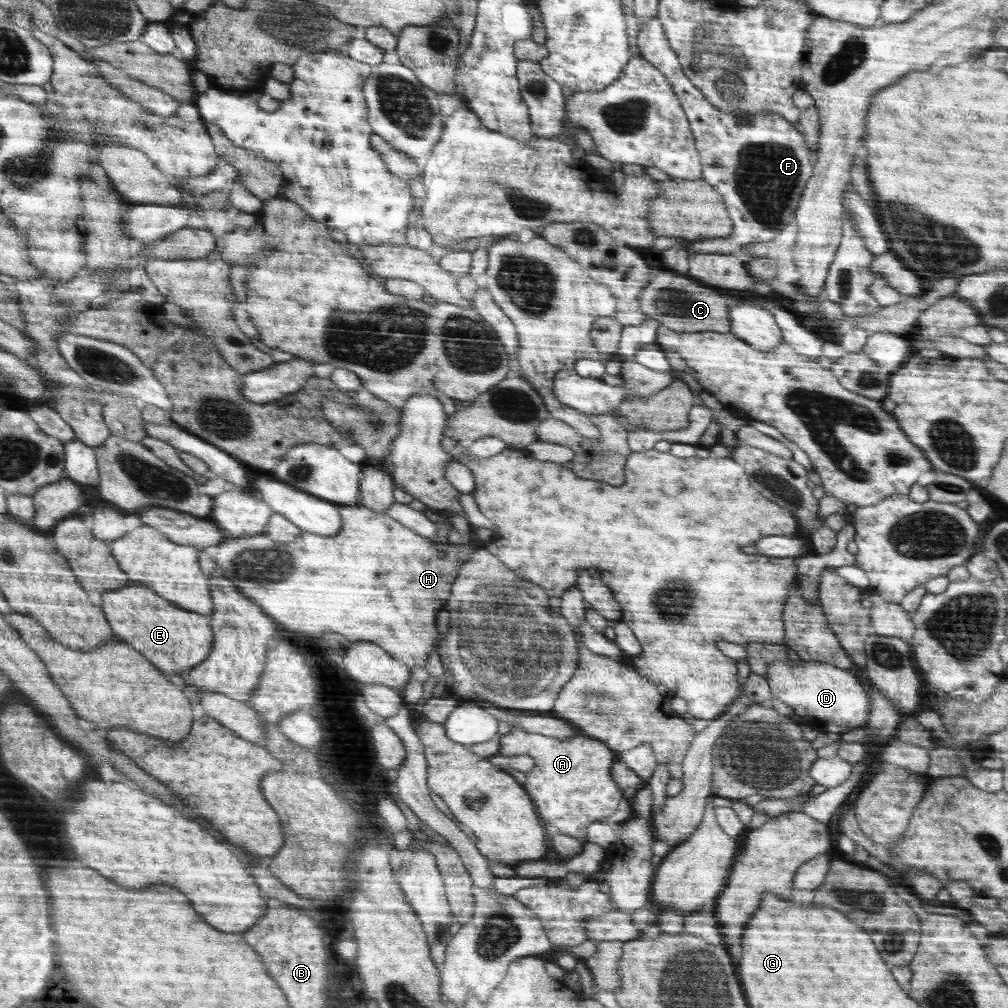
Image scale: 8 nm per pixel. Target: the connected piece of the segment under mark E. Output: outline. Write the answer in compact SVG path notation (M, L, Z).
M132 583L130 587L105 592L98 600L104 602L104 610L108 614L108 621L115 629L117 640L126 640L136 650L144 652L170 678L174 676L184 677L194 667L206 662L215 650L216 635L210 616L176 605L146 585Z

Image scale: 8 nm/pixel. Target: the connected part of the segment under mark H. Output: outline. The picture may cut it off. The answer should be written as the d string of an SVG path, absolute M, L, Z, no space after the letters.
M363 504L338 506L341 529L333 536L302 532L287 543L272 540L265 533L226 540L222 547L211 549L218 568L247 597L268 611L268 616L282 622L290 630L320 636L322 632L338 632L352 641L368 641L385 649L407 668L426 666L426 660L436 640L436 616L446 606L458 568L479 549L465 538L458 546L449 543L446 551L436 548L437 537L420 536L384 513L374 512Z

